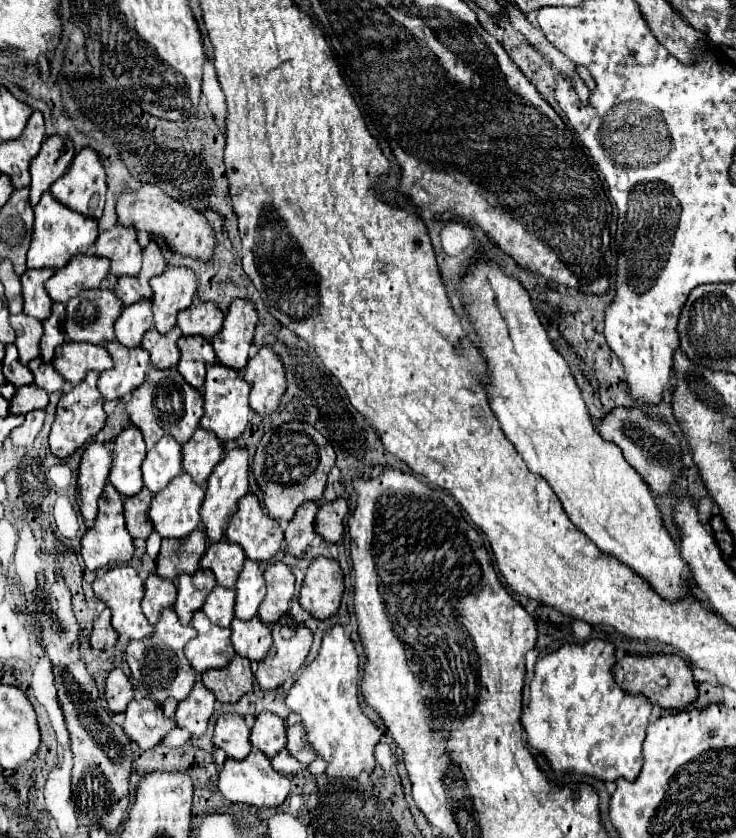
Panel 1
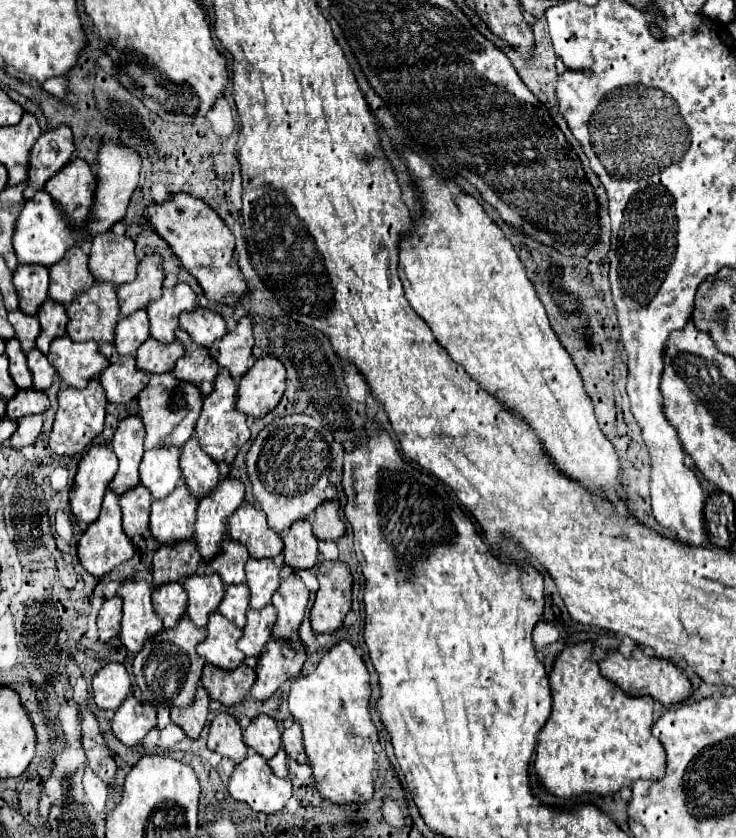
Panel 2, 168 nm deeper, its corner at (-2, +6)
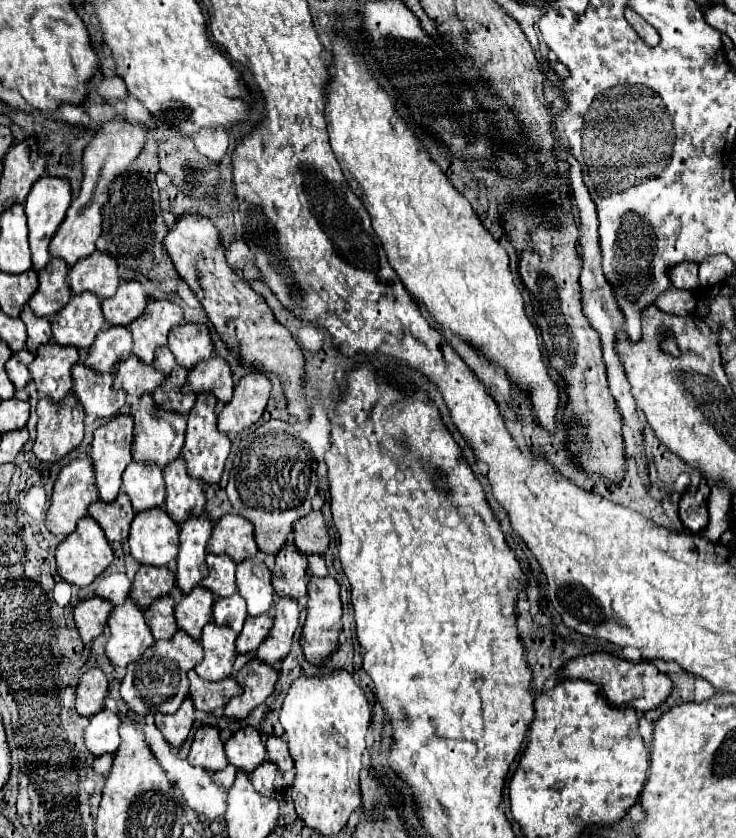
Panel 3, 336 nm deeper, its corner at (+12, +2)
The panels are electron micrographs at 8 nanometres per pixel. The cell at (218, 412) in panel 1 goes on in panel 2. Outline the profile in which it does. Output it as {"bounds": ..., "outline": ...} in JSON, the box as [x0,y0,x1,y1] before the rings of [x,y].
{"bounds":[196,369,250,463],"outline":[[[220,369],[214,391],[204,397],[204,409],[200,413],[200,421],[196,425],[196,437],[202,445],[202,449],[214,459],[214,461],[226,461],[232,463],[240,447],[250,439],[250,429],[246,423],[246,415],[236,411],[236,381],[228,373],[228,369]]]}

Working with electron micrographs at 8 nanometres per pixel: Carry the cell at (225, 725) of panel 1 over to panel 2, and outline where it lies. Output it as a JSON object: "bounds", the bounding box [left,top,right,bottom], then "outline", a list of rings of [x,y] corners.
{"bounds":[208,713,248,763],"outline":[[[218,713],[210,725],[208,747],[212,751],[220,753],[222,757],[228,757],[234,763],[240,763],[248,753],[248,747],[244,745],[244,739],[242,739],[242,733],[244,731],[242,731],[236,717],[232,717],[230,713]]]}

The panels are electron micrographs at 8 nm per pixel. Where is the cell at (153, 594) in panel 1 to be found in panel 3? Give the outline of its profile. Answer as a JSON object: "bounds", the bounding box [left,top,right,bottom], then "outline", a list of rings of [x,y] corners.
{"bounds":[146,597,178,639],"outline":[[[160,597],[156,599],[146,611],[146,623],[154,635],[154,639],[170,639],[174,637],[174,633],[178,631],[178,625],[174,621],[174,599],[168,597]]]}

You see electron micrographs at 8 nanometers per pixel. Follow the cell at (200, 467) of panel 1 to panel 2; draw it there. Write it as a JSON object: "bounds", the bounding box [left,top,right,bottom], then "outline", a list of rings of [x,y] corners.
{"bounds":[180,437,220,499],"outline":[[[192,437],[188,445],[184,445],[180,467],[182,467],[182,475],[188,489],[198,499],[206,495],[208,491],[212,491],[212,487],[216,487],[220,481],[218,463],[212,461],[212,457],[208,457],[208,453],[200,449],[200,443],[196,441],[196,437]]]}

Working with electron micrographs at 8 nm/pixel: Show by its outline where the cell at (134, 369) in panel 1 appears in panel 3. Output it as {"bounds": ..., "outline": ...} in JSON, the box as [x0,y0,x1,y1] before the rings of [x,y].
{"bounds":[72,363,126,419],"outline":[[[78,363],[72,369],[72,381],[72,393],[82,403],[86,415],[108,419],[126,401],[126,393],[112,389],[114,373],[96,373]]]}

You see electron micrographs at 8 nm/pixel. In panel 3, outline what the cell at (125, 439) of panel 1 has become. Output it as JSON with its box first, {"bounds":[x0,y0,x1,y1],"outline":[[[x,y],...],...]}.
{"bounds":[92,415,134,503],"outline":[[[118,415],[116,419],[108,421],[106,425],[94,431],[92,439],[92,463],[94,463],[94,479],[100,491],[100,499],[110,503],[118,497],[122,485],[122,473],[132,463],[132,441],[134,441],[134,419],[132,415]]]}

